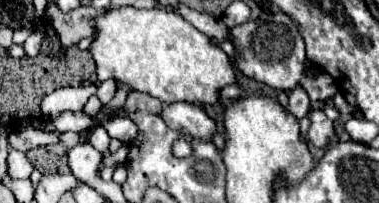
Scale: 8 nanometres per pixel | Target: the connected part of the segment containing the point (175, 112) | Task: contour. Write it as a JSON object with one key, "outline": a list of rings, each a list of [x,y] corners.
{"outline":[[[191,102],[163,104],[159,116],[165,120],[169,128],[179,130],[187,136],[211,140],[215,134],[215,122],[197,104]]]}

